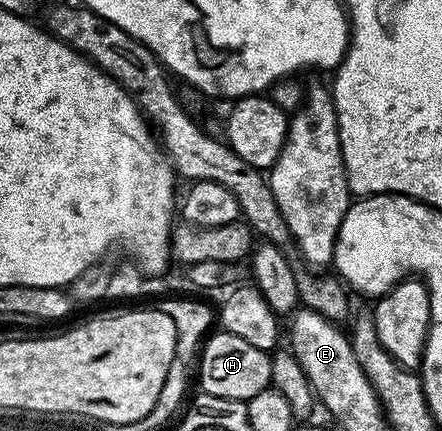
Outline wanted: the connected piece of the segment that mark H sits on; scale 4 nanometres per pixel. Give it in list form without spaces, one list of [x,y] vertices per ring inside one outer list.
[[[223,329],[207,336],[198,355],[199,363],[199,390],[206,395],[247,401],[269,390],[272,382],[272,355],[262,349],[254,349],[254,345],[242,341],[242,337],[234,337]]]

